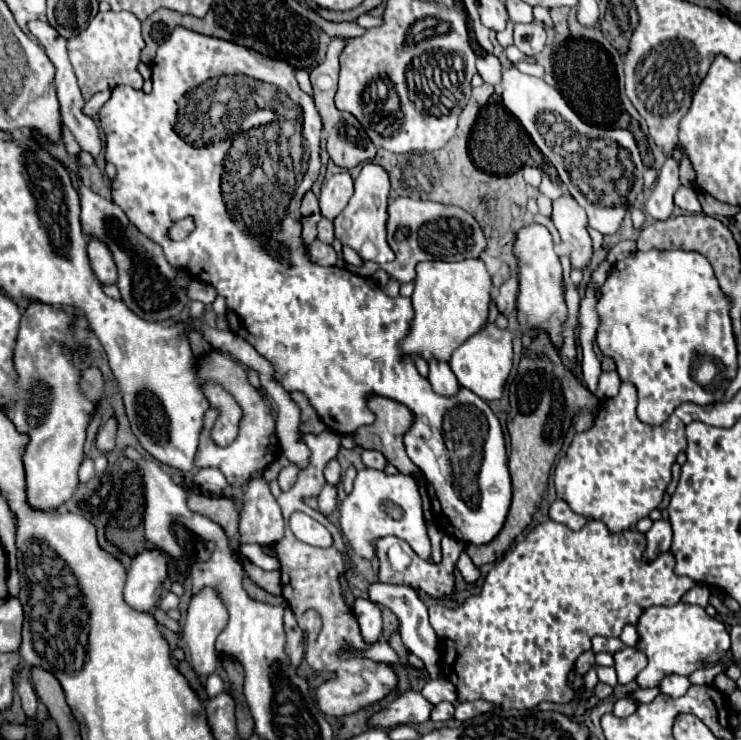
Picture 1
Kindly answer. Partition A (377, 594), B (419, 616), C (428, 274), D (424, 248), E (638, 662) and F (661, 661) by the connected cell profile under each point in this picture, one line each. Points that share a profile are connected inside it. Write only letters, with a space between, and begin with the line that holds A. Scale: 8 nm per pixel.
A B
C
D
E
F

